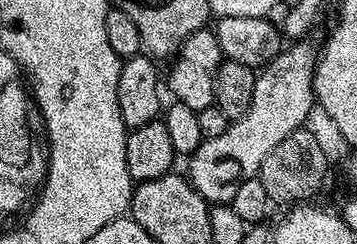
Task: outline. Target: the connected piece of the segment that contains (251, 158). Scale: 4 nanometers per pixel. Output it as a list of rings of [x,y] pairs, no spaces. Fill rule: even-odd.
[[[294,41],[283,46],[282,52],[267,67],[261,68],[247,112],[233,120],[220,137],[203,139],[194,154],[189,156],[188,178],[207,204],[230,204],[232,197],[236,197],[236,189],[240,189],[244,181],[257,176],[264,165],[264,157],[268,157],[288,133],[303,130],[305,123],[302,122],[316,107],[314,67],[319,57],[316,47],[306,42]]]

